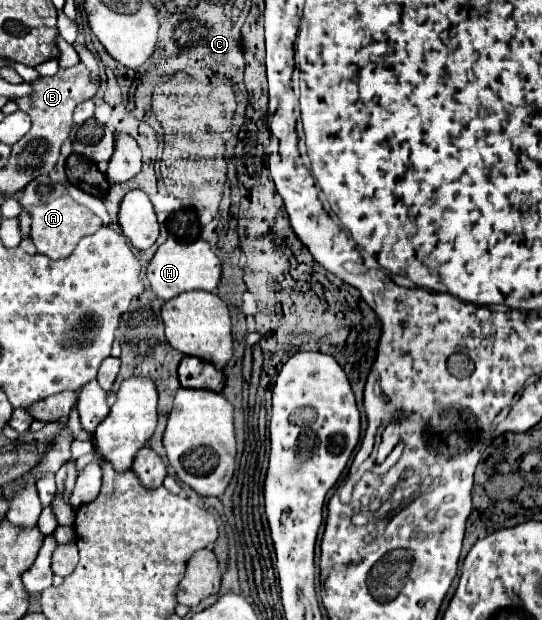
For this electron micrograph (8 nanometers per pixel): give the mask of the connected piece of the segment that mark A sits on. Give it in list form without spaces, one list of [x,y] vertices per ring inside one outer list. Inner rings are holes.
[[[42,175],[40,179],[34,179],[32,183],[28,183],[20,205],[26,207],[28,213],[32,215],[30,237],[34,241],[38,253],[42,253],[50,259],[62,259],[62,257],[70,255],[72,249],[76,247],[76,243],[84,235],[92,235],[102,227],[102,219],[96,213],[92,213],[88,207],[76,203],[70,197],[68,189],[62,183],[52,181],[48,175]]]

